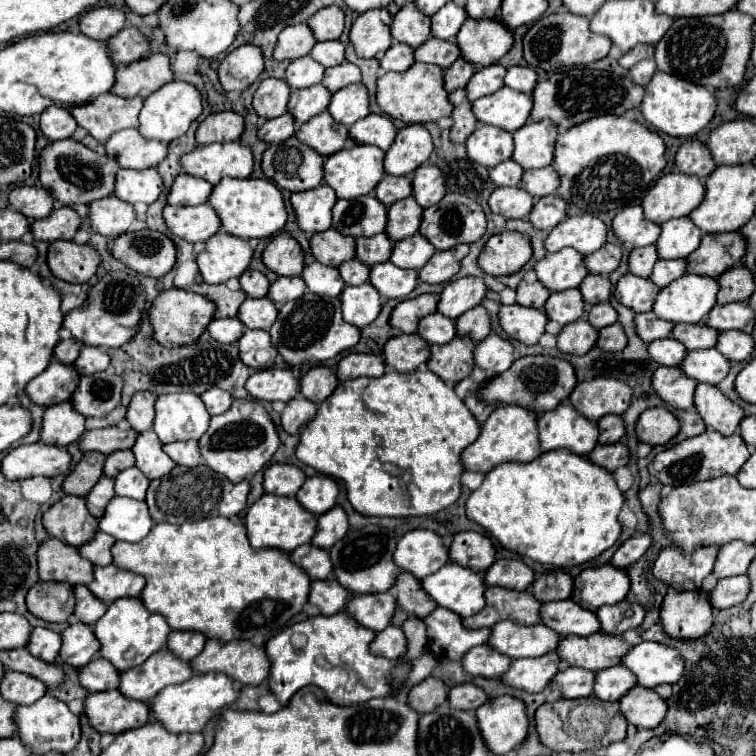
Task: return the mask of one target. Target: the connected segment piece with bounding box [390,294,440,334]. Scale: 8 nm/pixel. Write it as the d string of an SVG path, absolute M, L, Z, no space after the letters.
M422 294L422 296L418 296L418 298L400 302L400 304L394 308L392 316L390 316L390 326L396 328L396 330L402 330L404 334L416 332L418 322L420 322L424 316L436 312L438 298L440 298L438 294Z

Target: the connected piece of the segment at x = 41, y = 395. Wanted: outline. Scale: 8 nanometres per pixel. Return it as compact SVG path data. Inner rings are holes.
M50 362L42 374L38 374L34 380L28 382L26 394L34 404L48 408L70 400L72 392L78 386L78 380L80 376L74 370L74 366Z

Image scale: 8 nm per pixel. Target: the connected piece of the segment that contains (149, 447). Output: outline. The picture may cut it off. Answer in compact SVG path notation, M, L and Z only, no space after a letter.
M146 430L138 434L138 440L134 442L134 448L130 448L136 458L136 468L150 480L162 478L168 474L176 464L168 454L164 454L162 444L158 436L152 430Z

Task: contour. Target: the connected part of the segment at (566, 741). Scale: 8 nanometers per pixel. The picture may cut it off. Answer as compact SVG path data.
M594 696L578 698L578 700L556 700L552 704L542 704L536 714L536 732L540 744L554 752L584 752L584 750L600 750L610 742L626 738L626 718L618 710L618 702L602 702Z

